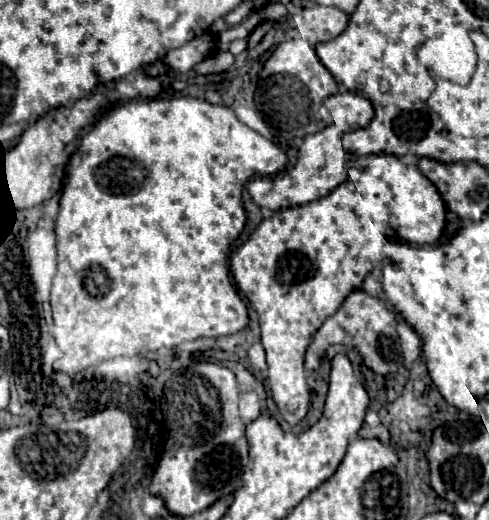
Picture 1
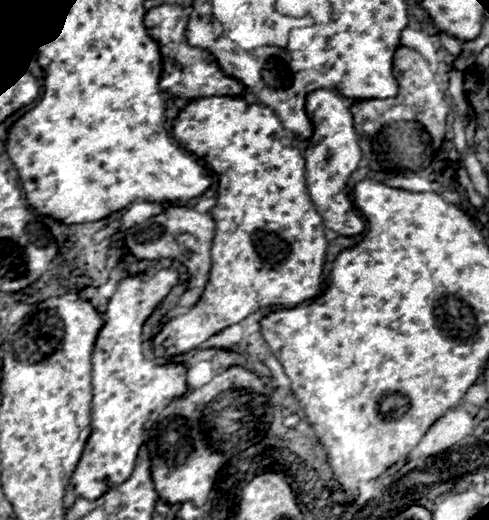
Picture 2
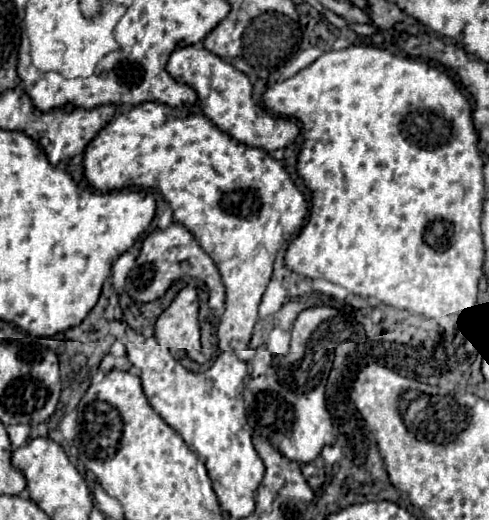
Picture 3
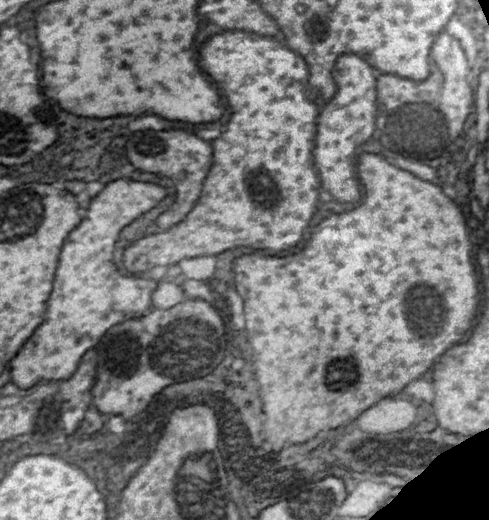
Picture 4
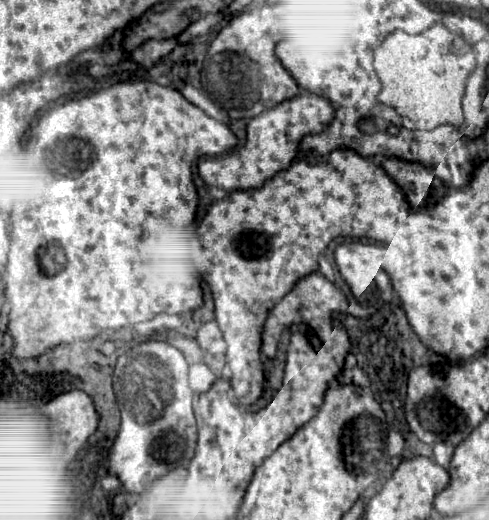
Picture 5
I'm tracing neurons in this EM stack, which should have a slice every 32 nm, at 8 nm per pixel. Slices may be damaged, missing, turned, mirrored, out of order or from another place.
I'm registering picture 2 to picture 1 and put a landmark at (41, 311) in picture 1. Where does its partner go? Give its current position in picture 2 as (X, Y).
(406, 469)

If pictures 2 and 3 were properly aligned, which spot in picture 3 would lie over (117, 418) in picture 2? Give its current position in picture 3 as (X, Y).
(214, 435)

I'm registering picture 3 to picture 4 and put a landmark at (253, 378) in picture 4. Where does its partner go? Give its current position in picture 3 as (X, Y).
(395, 309)

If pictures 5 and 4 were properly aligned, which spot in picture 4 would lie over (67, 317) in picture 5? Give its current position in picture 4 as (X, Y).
(284, 384)

